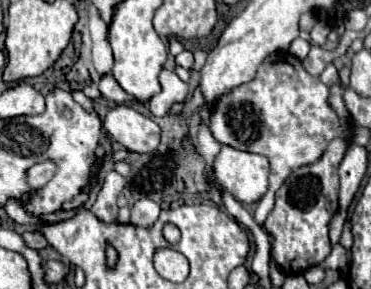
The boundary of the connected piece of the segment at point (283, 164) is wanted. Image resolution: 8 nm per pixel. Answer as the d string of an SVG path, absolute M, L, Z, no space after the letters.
M271 60L261 64L253 82L231 90L217 102L209 118L209 130L217 142L261 154L269 160L269 190L259 200L253 214L257 224L263 224L275 204L277 188L293 170L317 162L333 138L349 138L349 128L341 124L329 104L329 86L305 72L301 64L295 68L289 62Z

